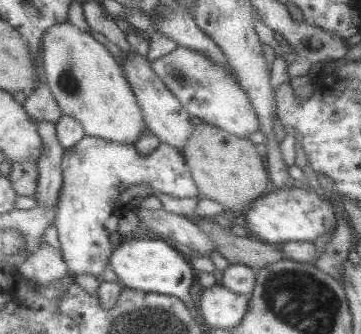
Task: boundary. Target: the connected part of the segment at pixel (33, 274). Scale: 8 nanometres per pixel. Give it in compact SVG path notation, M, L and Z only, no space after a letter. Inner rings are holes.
M43 240L39 252L29 255L20 267L21 272L33 282L37 288L47 288L59 280L63 280L69 274L70 266L65 260L63 252L49 246Z

